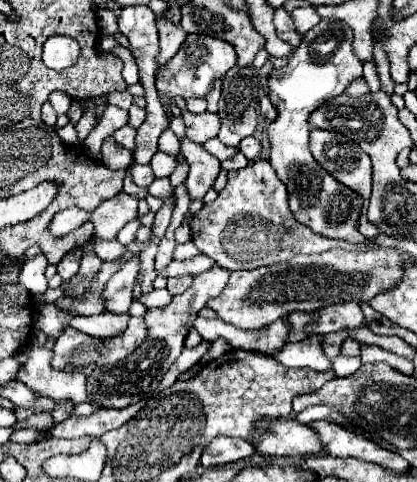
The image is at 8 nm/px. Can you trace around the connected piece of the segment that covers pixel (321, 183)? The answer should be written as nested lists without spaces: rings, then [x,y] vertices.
[[[321,19],[313,29],[309,29],[301,41],[301,45],[295,49],[291,55],[289,63],[281,69],[273,69],[269,77],[269,99],[279,111],[279,119],[275,119],[269,127],[269,141],[271,141],[271,165],[277,171],[277,177],[285,183],[289,191],[289,209],[293,211],[293,217],[297,223],[309,227],[313,233],[329,237],[329,239],[343,239],[349,243],[363,243],[365,237],[359,233],[357,223],[361,211],[367,207],[365,199],[357,199],[353,191],[349,191],[345,185],[337,183],[327,171],[323,171],[321,165],[315,163],[309,151],[309,127],[307,127],[307,117],[327,99],[332,99],[341,95],[347,85],[359,77],[363,77],[363,63],[357,59],[353,53],[353,31],[351,27],[341,21],[341,19]]]

